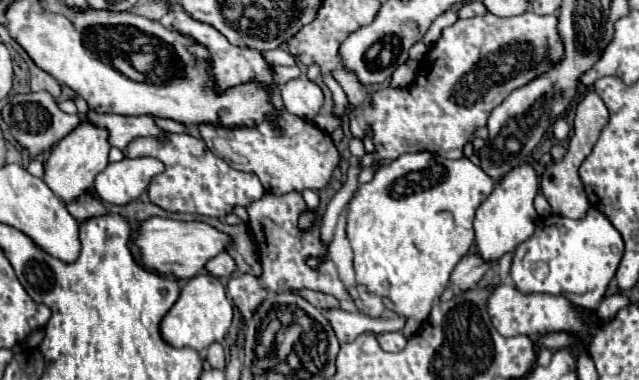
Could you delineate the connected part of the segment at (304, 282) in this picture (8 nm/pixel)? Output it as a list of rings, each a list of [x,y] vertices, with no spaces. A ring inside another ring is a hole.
[[[266,193],[262,199],[250,203],[246,207],[248,211],[248,229],[254,237],[254,243],[258,247],[260,263],[262,263],[262,277],[246,277],[238,275],[230,279],[228,283],[228,295],[232,295],[234,305],[240,309],[242,317],[248,319],[254,309],[266,299],[268,291],[282,293],[282,291],[294,291],[294,289],[314,289],[322,293],[330,293],[340,301],[350,301],[350,295],[346,293],[344,283],[338,279],[338,271],[334,263],[326,257],[326,245],[320,239],[320,225],[324,217],[324,207],[312,209],[316,215],[316,223],[310,229],[300,227],[300,215],[308,211],[308,205],[304,203],[300,193],[290,193],[286,197],[278,197],[272,193]],[[314,257],[320,261],[320,267],[314,269],[308,265],[308,259]]]

